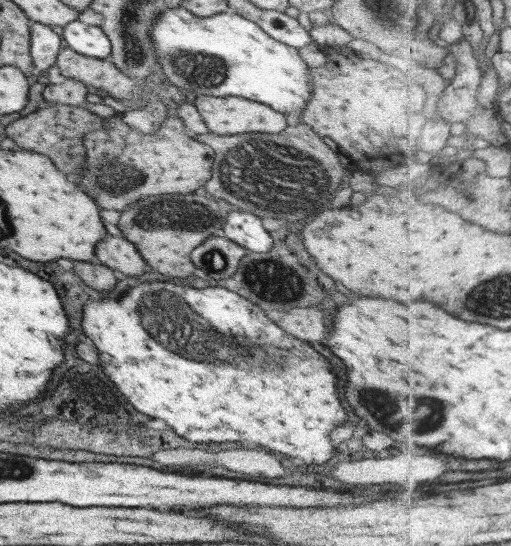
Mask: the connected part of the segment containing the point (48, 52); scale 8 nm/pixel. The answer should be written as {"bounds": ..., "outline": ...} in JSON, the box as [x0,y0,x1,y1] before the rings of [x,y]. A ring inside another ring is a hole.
{"bounds":[30,22,62,72],"outline":[[[31,22],[30,29],[33,67],[37,72],[46,71],[56,64],[62,38],[45,24]]]}

